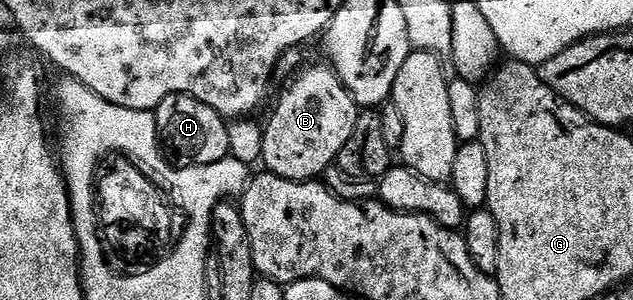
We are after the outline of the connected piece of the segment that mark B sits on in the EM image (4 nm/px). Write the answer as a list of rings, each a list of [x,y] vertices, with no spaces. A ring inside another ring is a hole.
[[[327,63],[312,64],[309,68],[301,67],[289,80],[292,81],[289,82],[288,89],[281,94],[268,124],[263,125],[262,164],[267,171],[282,177],[283,180],[315,180],[323,177],[324,171],[339,161],[342,146],[346,146],[347,140],[350,139],[354,122],[358,122],[362,108],[346,90],[336,71]]]

